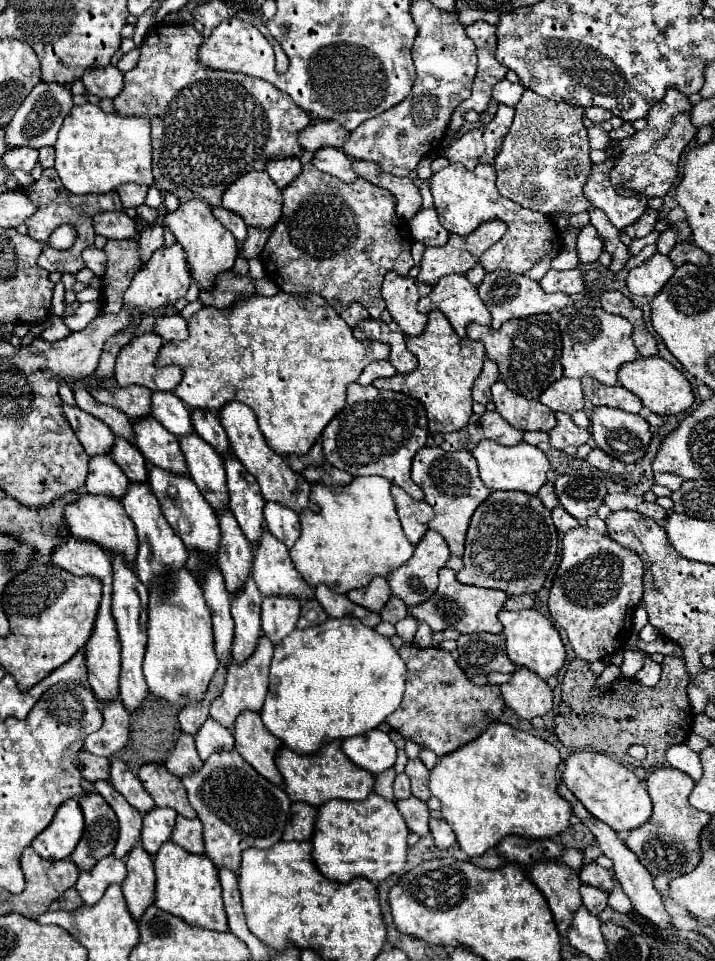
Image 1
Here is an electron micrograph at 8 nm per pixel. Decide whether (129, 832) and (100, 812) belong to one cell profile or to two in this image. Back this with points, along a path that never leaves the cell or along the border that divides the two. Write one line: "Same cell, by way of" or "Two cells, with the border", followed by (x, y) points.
Two cells, with the border (95, 793), (100, 794), (100, 796), (104, 798), (104, 800), (110, 805), (110, 808), (114, 810), (116, 816), (118, 817), (119, 838), (113, 855)

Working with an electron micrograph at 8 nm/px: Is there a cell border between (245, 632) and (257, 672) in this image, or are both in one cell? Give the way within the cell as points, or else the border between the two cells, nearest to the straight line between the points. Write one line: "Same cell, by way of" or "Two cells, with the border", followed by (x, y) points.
Two cells, with the border (232, 662), (241, 665), (245, 664), (252, 657), (252, 654), (256, 651), (256, 648), (258, 647), (258, 642), (260, 641), (260, 638), (263, 635)

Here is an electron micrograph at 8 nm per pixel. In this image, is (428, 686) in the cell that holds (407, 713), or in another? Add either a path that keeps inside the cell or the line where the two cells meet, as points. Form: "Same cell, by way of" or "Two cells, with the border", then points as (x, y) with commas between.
Same cell, by way of (421, 703)

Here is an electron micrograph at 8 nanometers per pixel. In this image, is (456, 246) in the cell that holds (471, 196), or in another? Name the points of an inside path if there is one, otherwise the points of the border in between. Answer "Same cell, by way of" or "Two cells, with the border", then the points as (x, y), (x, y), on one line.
Two cells, with the border (449, 233), (469, 236), (482, 224), (492, 220), (503, 222), (507, 226), (506, 233), (499, 242), (488, 248), (488, 251), (481, 257), (479, 262)

